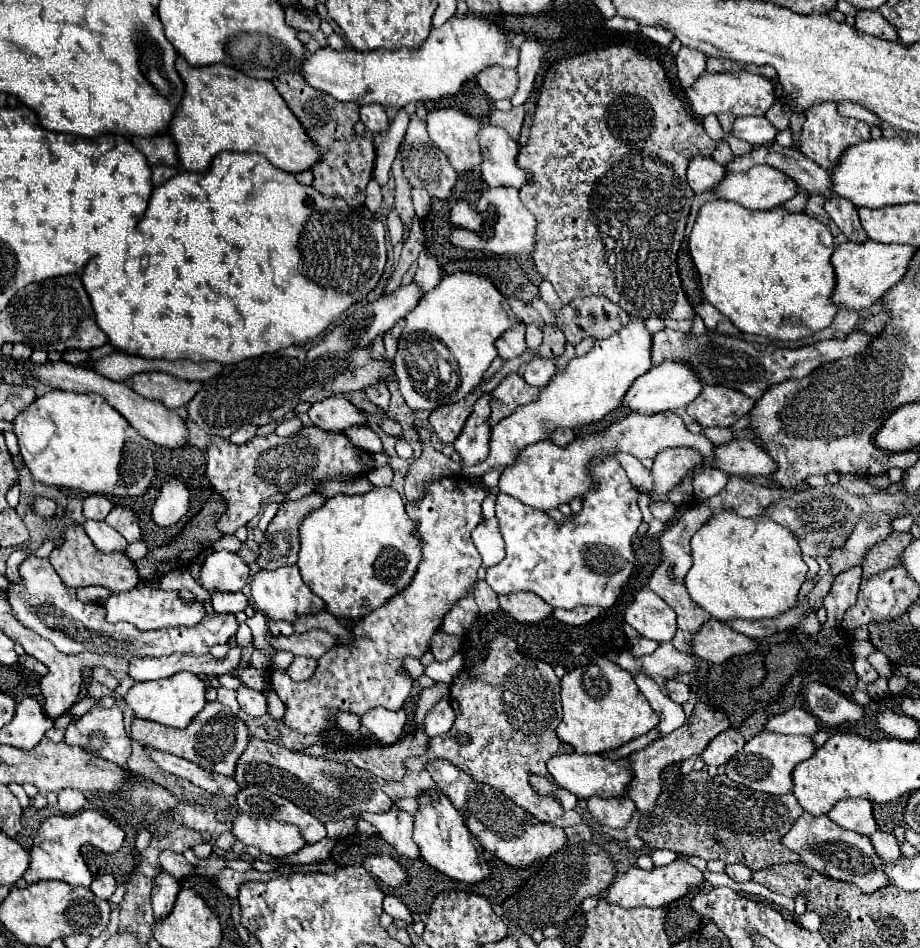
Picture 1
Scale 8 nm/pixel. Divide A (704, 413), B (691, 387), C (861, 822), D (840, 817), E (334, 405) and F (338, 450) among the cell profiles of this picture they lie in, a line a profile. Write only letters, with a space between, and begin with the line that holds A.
A
B
C D
E
F

